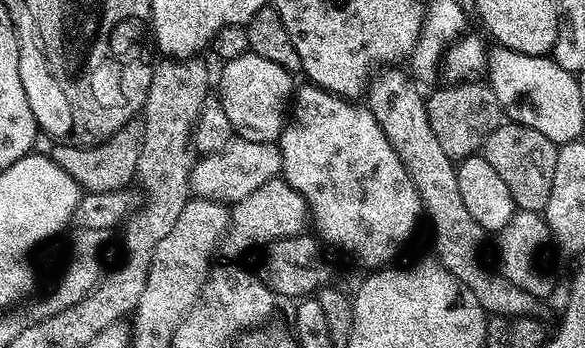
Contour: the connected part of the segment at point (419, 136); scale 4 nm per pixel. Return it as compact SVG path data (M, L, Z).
M402 69L379 70L371 78L364 99L420 193L425 222L428 227L430 223L430 231L434 234L433 258L457 279L464 281L464 285L476 293L476 301L480 301L490 315L505 315L510 319L521 315L541 316L543 300L532 293L524 293L520 285L512 285L512 281L508 281L501 271L491 264L490 268L482 260L482 242L488 239L488 233L472 218L472 213L468 213L460 198L455 160L444 153L440 141L436 141L436 133L432 133L432 125L428 125L426 100L423 92L418 92L419 84L405 70L398 70Z

